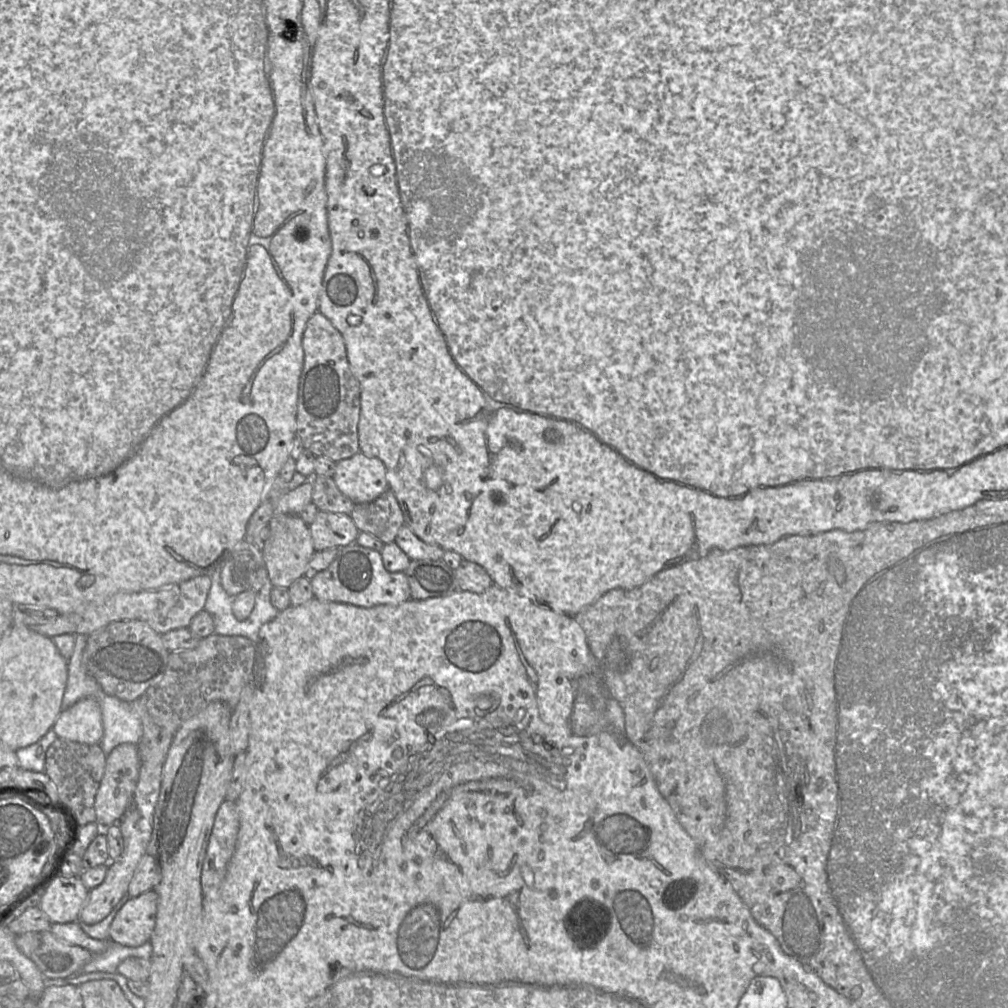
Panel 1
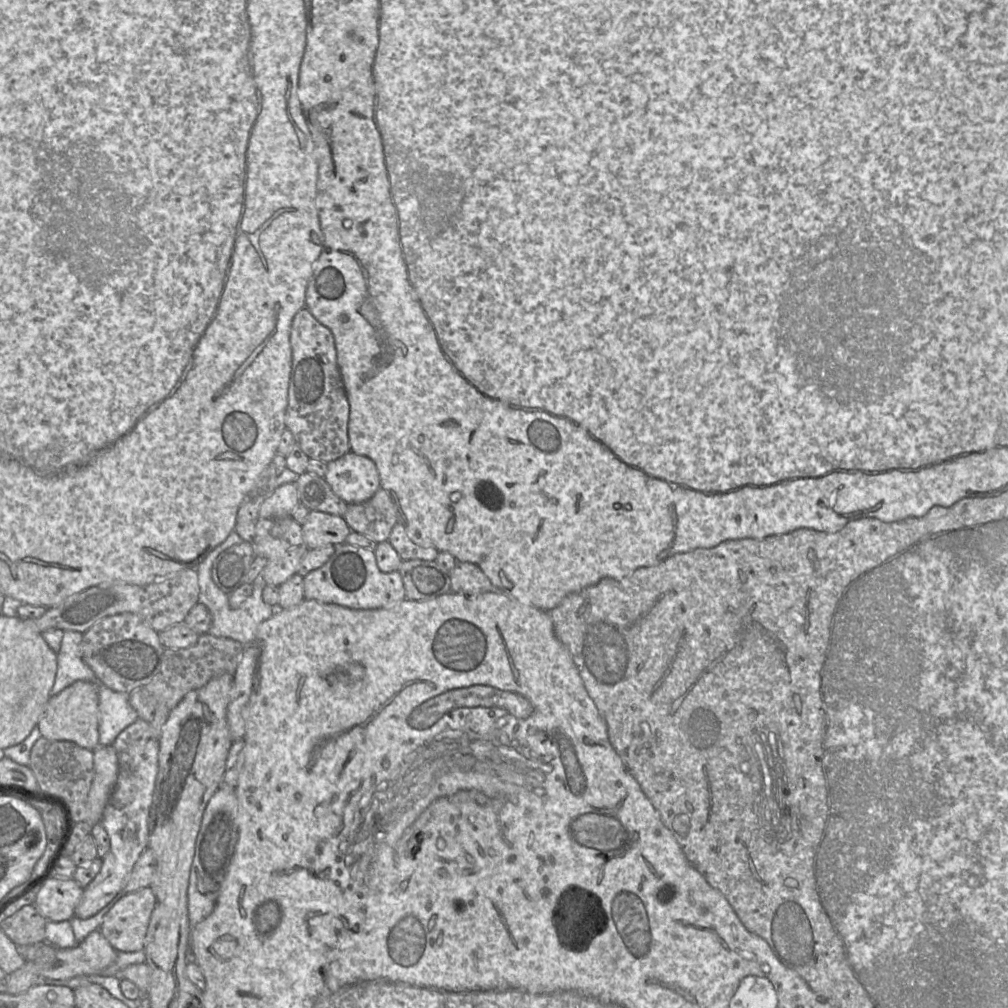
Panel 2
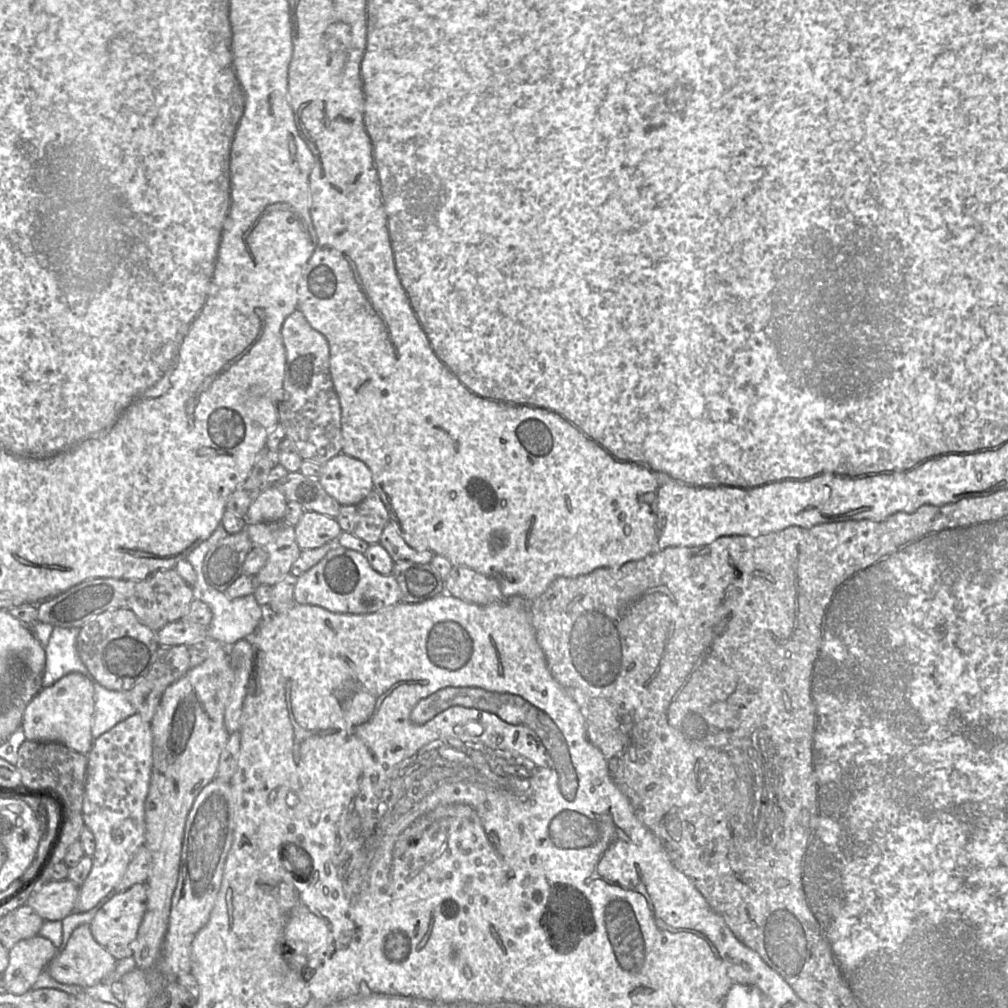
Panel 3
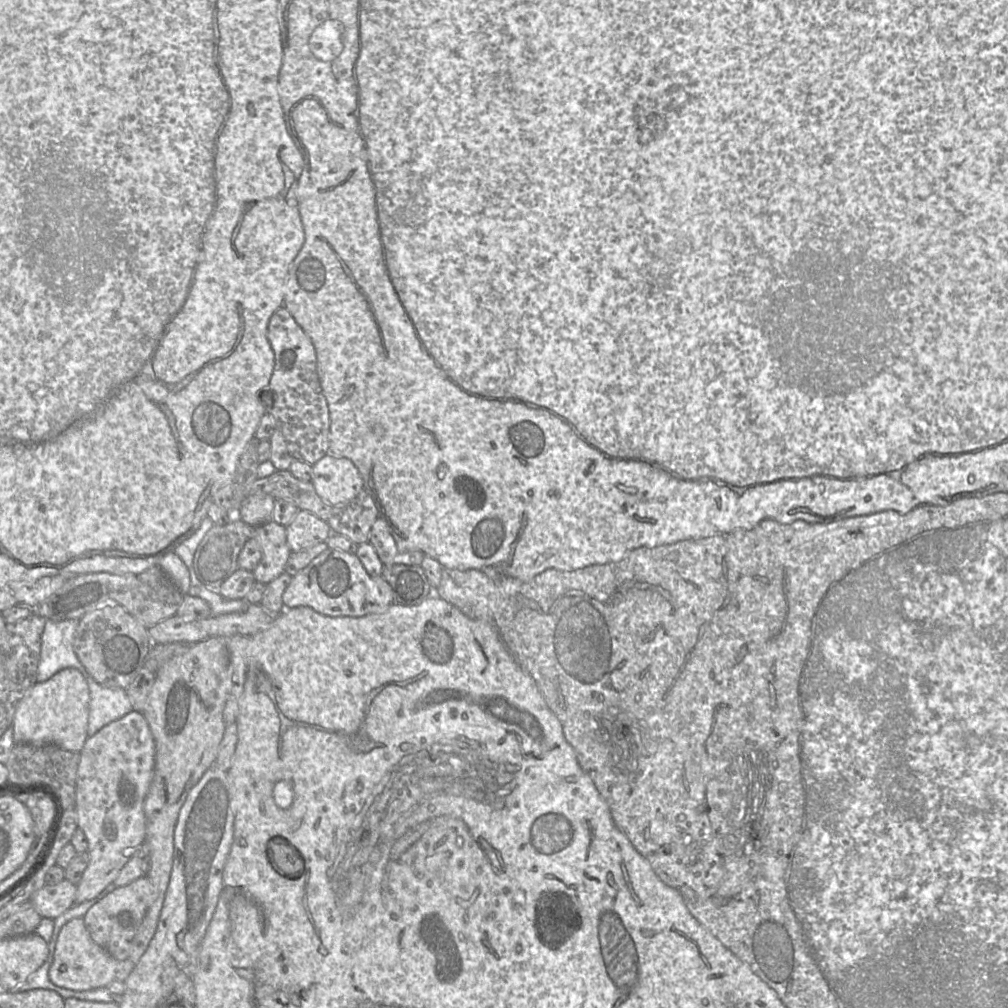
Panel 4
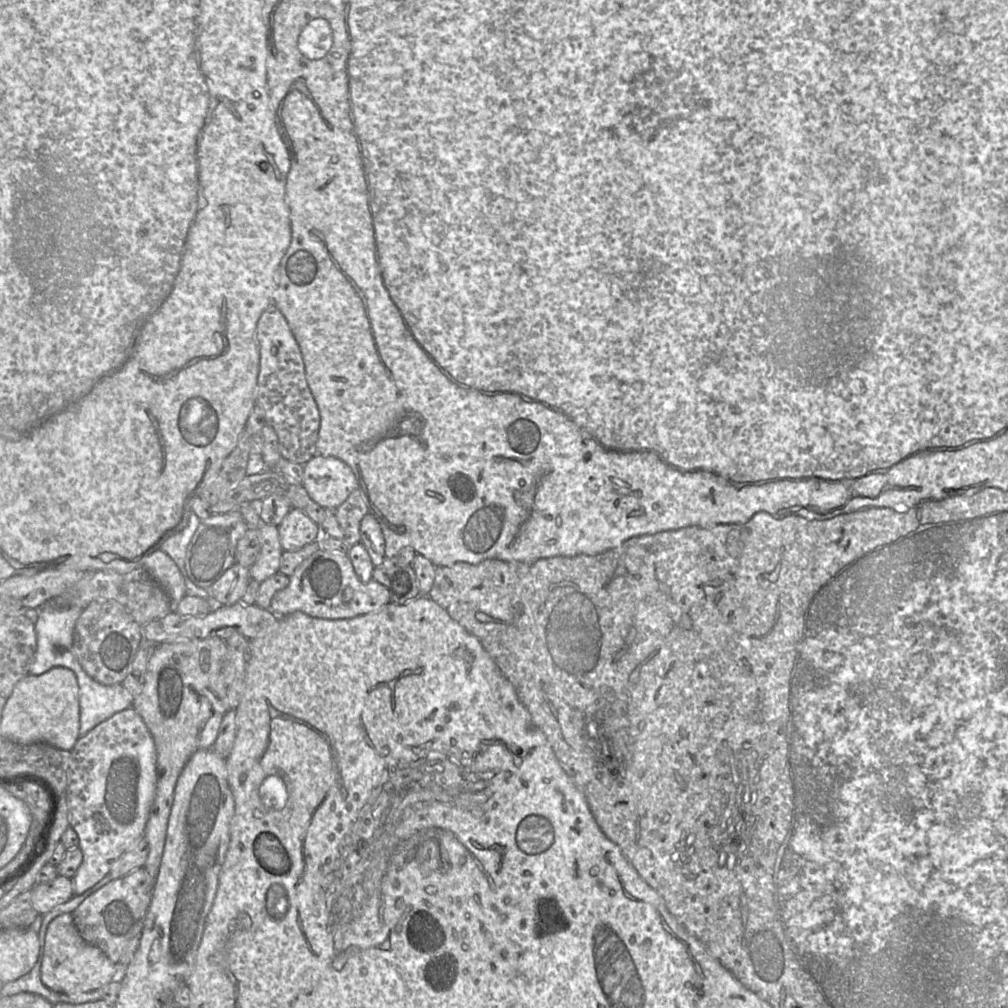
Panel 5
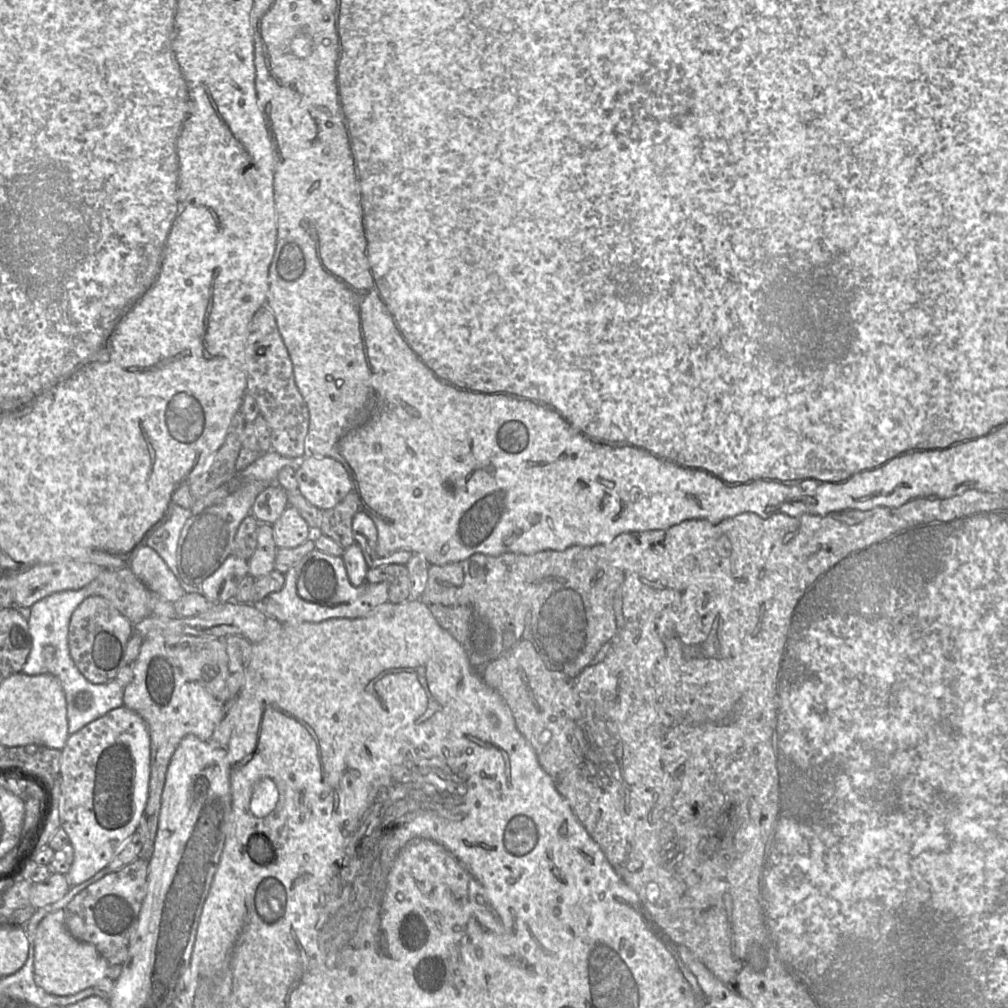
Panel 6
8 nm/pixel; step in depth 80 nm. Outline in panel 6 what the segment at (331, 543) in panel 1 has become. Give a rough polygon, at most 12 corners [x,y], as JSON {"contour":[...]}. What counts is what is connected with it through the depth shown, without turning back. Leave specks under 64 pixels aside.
{"contour":[[288,506],[273,524],[277,549],[295,548],[312,531],[297,509]]}

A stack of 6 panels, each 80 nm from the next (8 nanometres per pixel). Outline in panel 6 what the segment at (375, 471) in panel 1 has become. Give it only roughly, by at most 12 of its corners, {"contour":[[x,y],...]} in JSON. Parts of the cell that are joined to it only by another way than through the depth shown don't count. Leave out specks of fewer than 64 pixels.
{"contour":[[305,456],[296,467],[302,496],[321,511],[353,492],[346,469]]}

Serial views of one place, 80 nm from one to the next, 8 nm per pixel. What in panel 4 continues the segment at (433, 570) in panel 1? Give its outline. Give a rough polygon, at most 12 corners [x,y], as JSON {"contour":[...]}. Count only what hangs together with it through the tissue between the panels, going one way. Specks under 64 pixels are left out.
{"contour":[[384,565],[393,603],[434,595],[421,565]]}

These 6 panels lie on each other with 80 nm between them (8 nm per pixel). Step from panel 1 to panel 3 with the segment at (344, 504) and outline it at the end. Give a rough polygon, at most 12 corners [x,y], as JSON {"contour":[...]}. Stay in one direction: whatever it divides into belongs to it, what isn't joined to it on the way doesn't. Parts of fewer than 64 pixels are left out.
{"contour":[[288,472],[273,483],[287,499],[336,518],[341,505],[317,477]]}

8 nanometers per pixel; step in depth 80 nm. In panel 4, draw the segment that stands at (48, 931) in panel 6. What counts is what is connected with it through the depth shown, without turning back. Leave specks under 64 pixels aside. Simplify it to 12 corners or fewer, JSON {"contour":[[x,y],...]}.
{"contour":[[84,919],[59,932],[48,976],[74,991],[106,987],[118,962]]}

